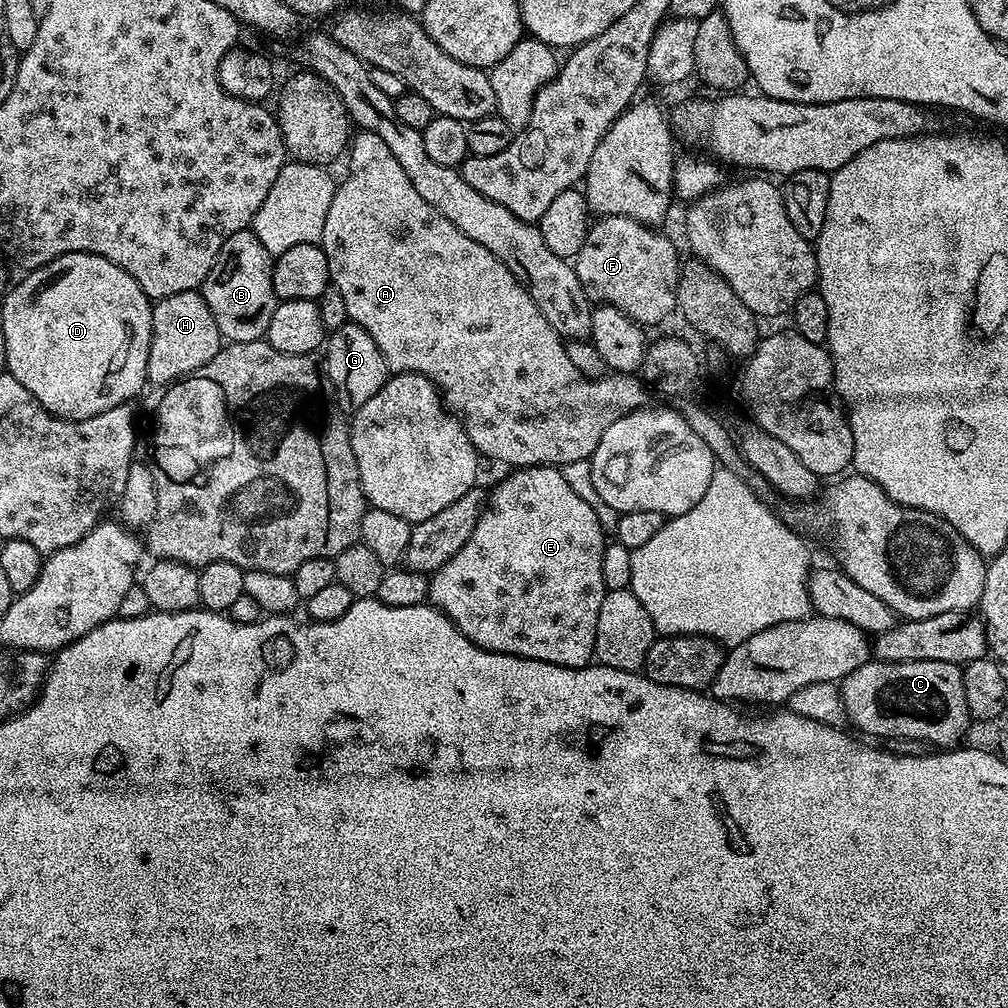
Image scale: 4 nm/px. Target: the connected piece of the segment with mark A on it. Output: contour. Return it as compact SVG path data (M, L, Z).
M357 131L350 140L348 160L349 177L336 186L336 193L330 202L330 210L326 213L326 226L322 226L322 238L319 245L326 254L331 287L336 288L338 294L342 294L342 299L346 301L346 314L349 321L362 326L362 330L366 330L366 334L374 338L374 346L382 350L382 358L388 364L389 373L417 372L432 381L442 393L442 399L448 411L460 421L460 425L466 430L470 442L481 457L489 456L492 460L513 464L511 467L516 470L537 466L563 466L583 460L591 461L598 442L602 442L602 434L606 434L609 426L614 426L618 418L636 412L649 403L648 385L636 374L609 374L601 380L591 380L578 374L574 362L570 362L570 357L566 355L565 341L554 330L554 326L550 326L550 322L542 318L542 310L534 306L534 298L530 298L530 294L518 282L518 278L510 274L510 270L506 270L506 266L502 266L502 262L498 262L498 258L494 258L494 254L490 254L486 246L474 242L474 238L466 238L466 234L462 234L462 230L458 230L454 222L442 218L442 214L438 214L438 210L434 210L434 206L430 206L430 202L426 202L426 198L422 198L418 190L414 190L410 178L406 178L406 170L402 170L398 158L390 154L386 142L382 142L378 134Z

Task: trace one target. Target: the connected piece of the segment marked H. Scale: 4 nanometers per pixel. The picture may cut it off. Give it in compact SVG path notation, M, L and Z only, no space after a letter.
M199 291L170 294L155 301L152 306L152 337L146 362L148 384L167 386L183 376L190 376L194 370L206 366L222 346L222 337L210 306L206 306Z

